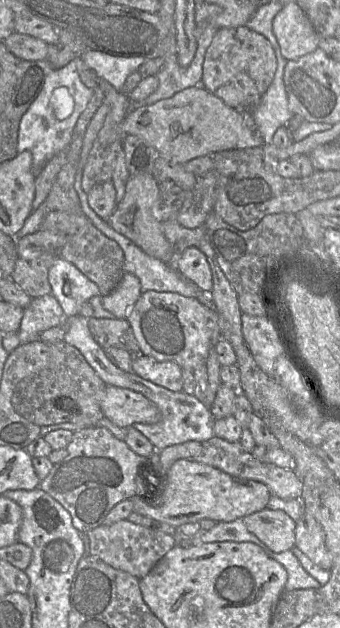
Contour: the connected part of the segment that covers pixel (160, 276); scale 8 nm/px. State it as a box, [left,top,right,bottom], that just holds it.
[75,165,199,298]

